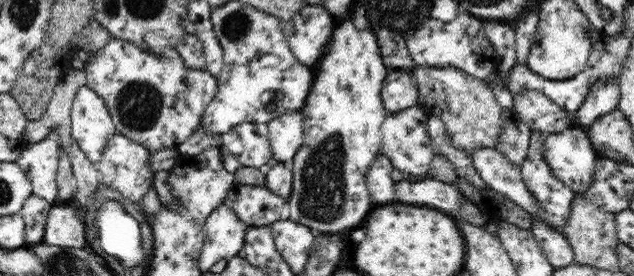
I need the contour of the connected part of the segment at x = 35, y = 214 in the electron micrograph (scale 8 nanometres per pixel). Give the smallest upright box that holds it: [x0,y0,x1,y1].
[19,193,55,248]

